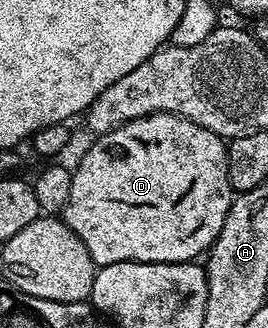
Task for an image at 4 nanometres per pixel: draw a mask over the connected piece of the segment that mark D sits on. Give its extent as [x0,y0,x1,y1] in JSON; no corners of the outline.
[60,111,235,267]

